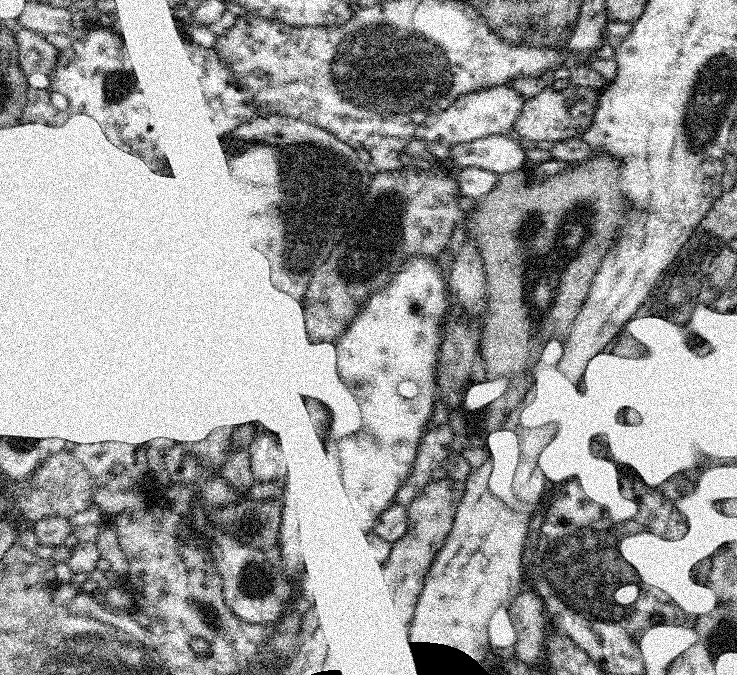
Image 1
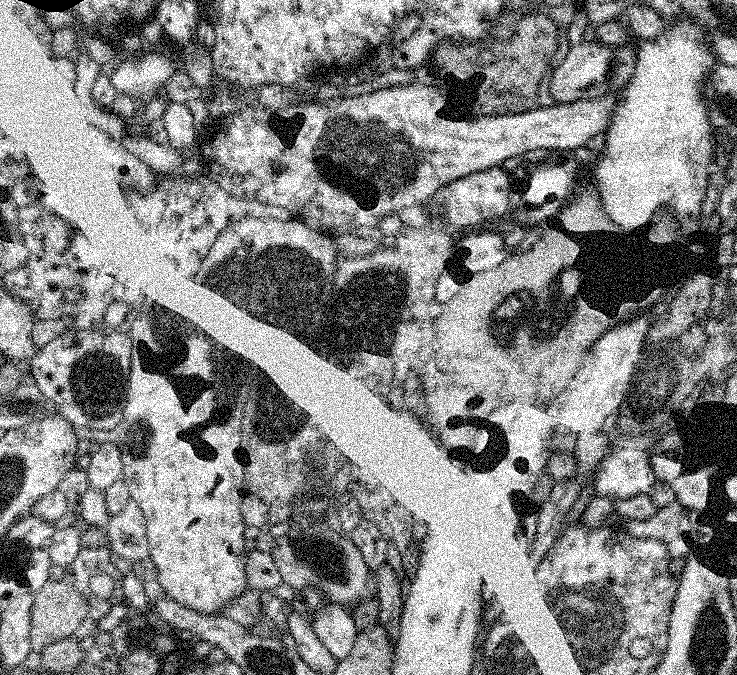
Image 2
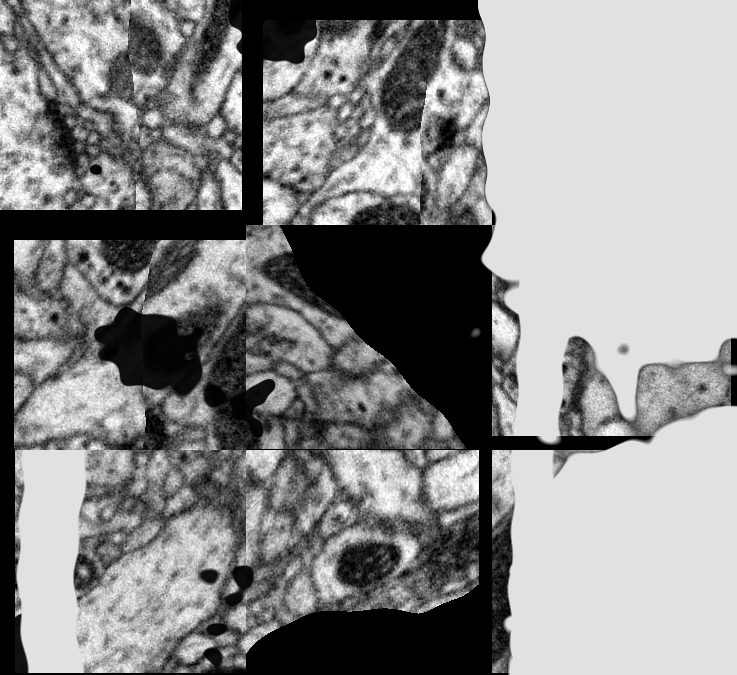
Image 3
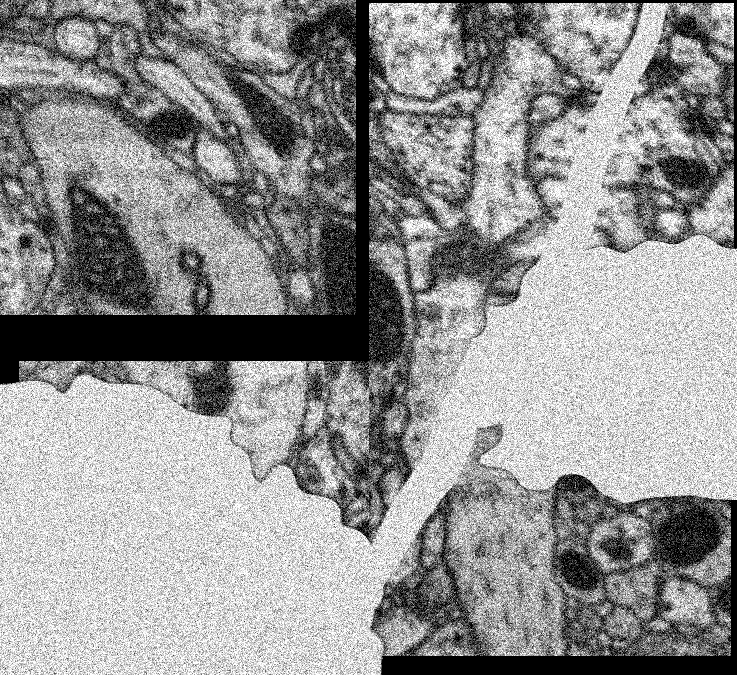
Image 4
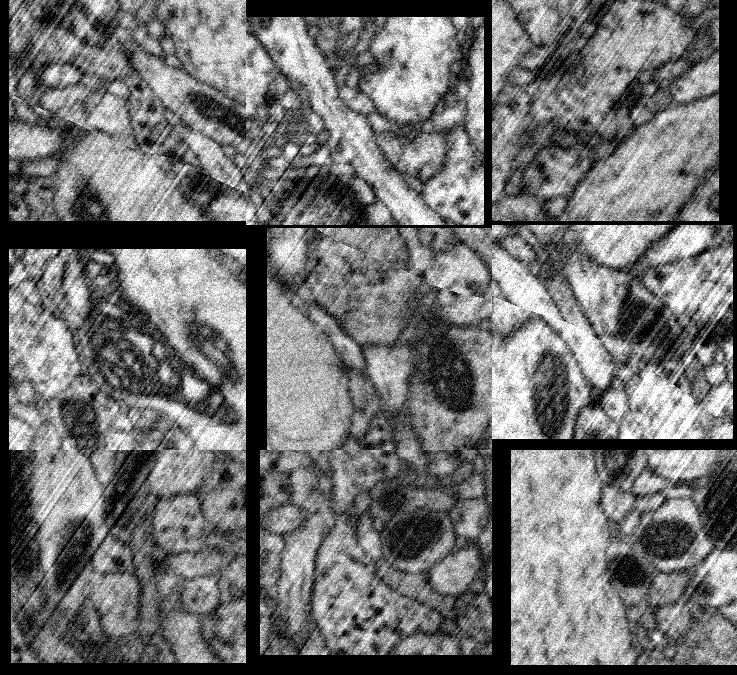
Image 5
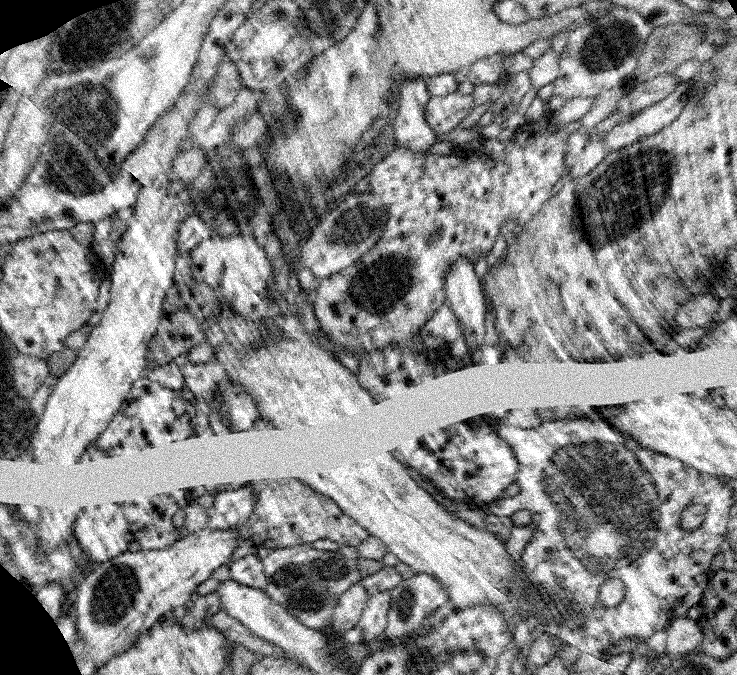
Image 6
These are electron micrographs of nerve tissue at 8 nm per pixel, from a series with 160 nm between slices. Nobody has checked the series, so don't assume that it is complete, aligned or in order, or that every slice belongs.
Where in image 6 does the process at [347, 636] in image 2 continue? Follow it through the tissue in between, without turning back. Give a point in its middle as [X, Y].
[254, 609]

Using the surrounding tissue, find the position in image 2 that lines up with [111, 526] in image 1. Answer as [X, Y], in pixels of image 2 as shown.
[112, 637]

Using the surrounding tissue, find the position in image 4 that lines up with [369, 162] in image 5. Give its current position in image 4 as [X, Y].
[385, 160]

